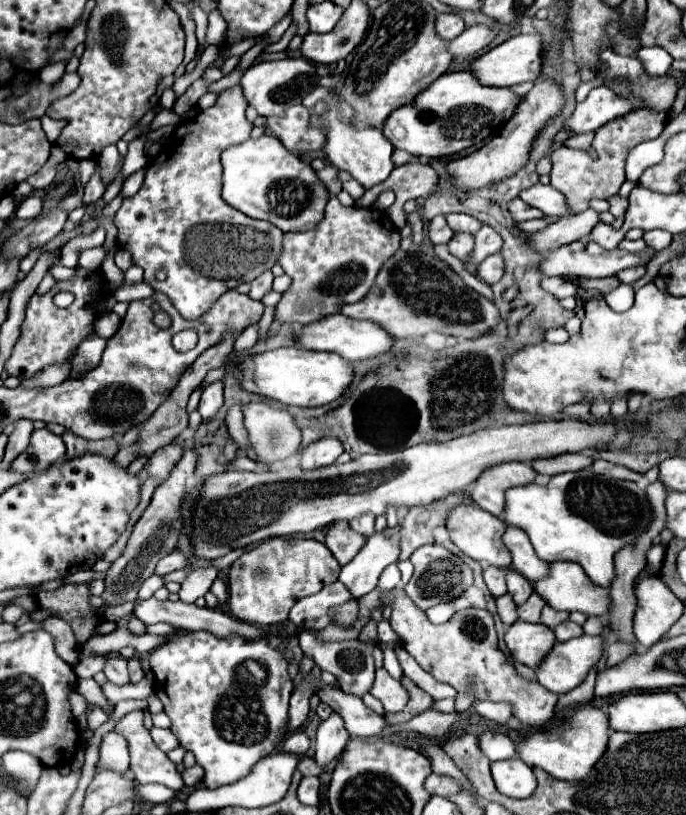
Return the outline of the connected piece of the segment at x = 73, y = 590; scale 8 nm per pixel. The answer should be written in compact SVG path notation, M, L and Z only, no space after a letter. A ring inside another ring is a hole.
M87 583L81 585L61 585L53 591L39 591L35 595L41 609L51 609L57 617L71 621L75 637L79 643L85 643L97 627L97 615L95 609L87 603L89 601L89 589Z

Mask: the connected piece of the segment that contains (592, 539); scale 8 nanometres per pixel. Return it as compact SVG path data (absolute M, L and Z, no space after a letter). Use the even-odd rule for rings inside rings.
M591 469L561 473L551 477L543 485L529 483L525 487L513 487L507 491L505 497L507 497L507 509L503 515L505 523L523 529L529 535L531 545L541 559L549 563L555 561L579 563L587 573L587 577L601 587L609 587L615 579L615 563L613 563L615 553L625 545L633 545L633 541L639 535L643 535L653 521L653 511L643 489L639 489L631 481L615 481L605 475L597 475Z

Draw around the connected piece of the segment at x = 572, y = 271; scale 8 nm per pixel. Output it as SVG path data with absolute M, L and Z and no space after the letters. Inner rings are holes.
M587 239L581 241L573 241L569 245L563 245L555 251L551 251L541 263L539 263L539 271L543 275L559 275L559 277L609 277L609 275L617 275L623 269L629 267L639 267L639 265L647 265L649 259L657 253L657 249L647 247L643 253L627 253L621 249L613 249L607 251L597 243L591 243Z

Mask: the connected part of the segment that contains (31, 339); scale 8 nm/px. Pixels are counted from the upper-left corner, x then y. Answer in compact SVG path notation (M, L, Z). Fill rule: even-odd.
M77 267L75 279L57 283L57 287L53 287L45 295L33 293L33 297L29 299L27 309L25 309L25 321L21 325L21 335L13 347L11 357L5 363L5 369L9 371L9 375L29 379L31 375L35 375L39 369L43 369L47 365L63 363L71 355L71 351L81 343L81 339L85 335L93 333L93 323L99 315L97 303L105 297L105 285L99 281L103 281L101 271L87 271L83 267ZM59 291L71 291L75 295L75 301L71 307L59 309L53 303L53 295Z

